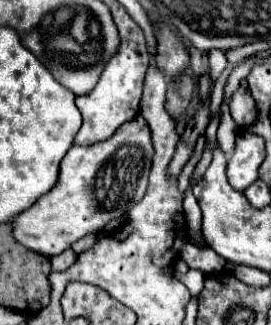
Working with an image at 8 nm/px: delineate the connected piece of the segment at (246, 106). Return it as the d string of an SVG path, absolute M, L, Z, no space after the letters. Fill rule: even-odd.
M239 87L229 103L229 111L233 121L239 127L247 127L251 123L255 123L255 99L251 97L251 93L243 87Z

